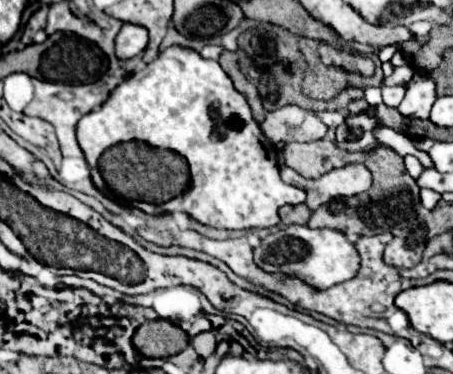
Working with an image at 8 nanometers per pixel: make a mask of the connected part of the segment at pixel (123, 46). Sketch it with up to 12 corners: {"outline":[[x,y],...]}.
{"outline":[[123,25],[117,39],[117,57],[129,59],[147,47],[143,25]]}

